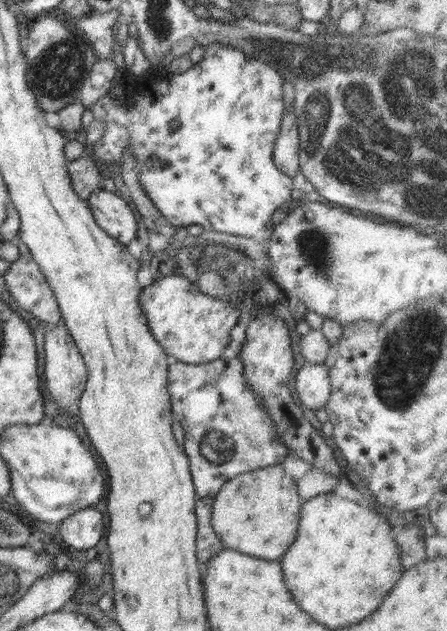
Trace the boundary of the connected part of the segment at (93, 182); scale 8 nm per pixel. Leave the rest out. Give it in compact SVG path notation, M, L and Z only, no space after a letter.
M88 154L69 162L67 174L71 178L74 192L82 200L87 200L94 190L101 188L102 174L99 166L97 160L92 160Z

